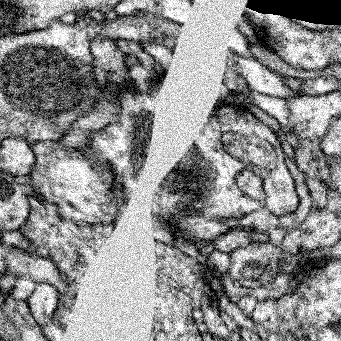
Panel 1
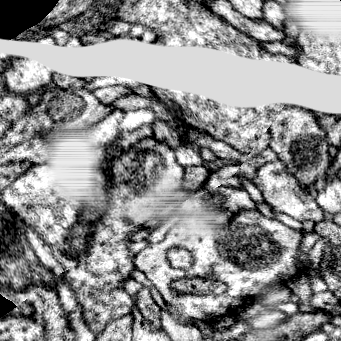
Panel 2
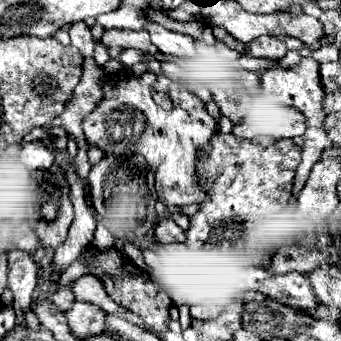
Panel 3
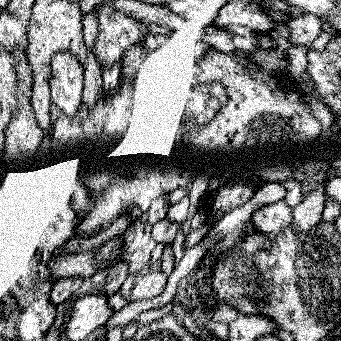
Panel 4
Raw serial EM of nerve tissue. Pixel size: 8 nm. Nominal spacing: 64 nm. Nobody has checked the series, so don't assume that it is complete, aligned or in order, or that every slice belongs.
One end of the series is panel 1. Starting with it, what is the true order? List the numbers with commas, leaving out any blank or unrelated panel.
1, 2, 3, 4

